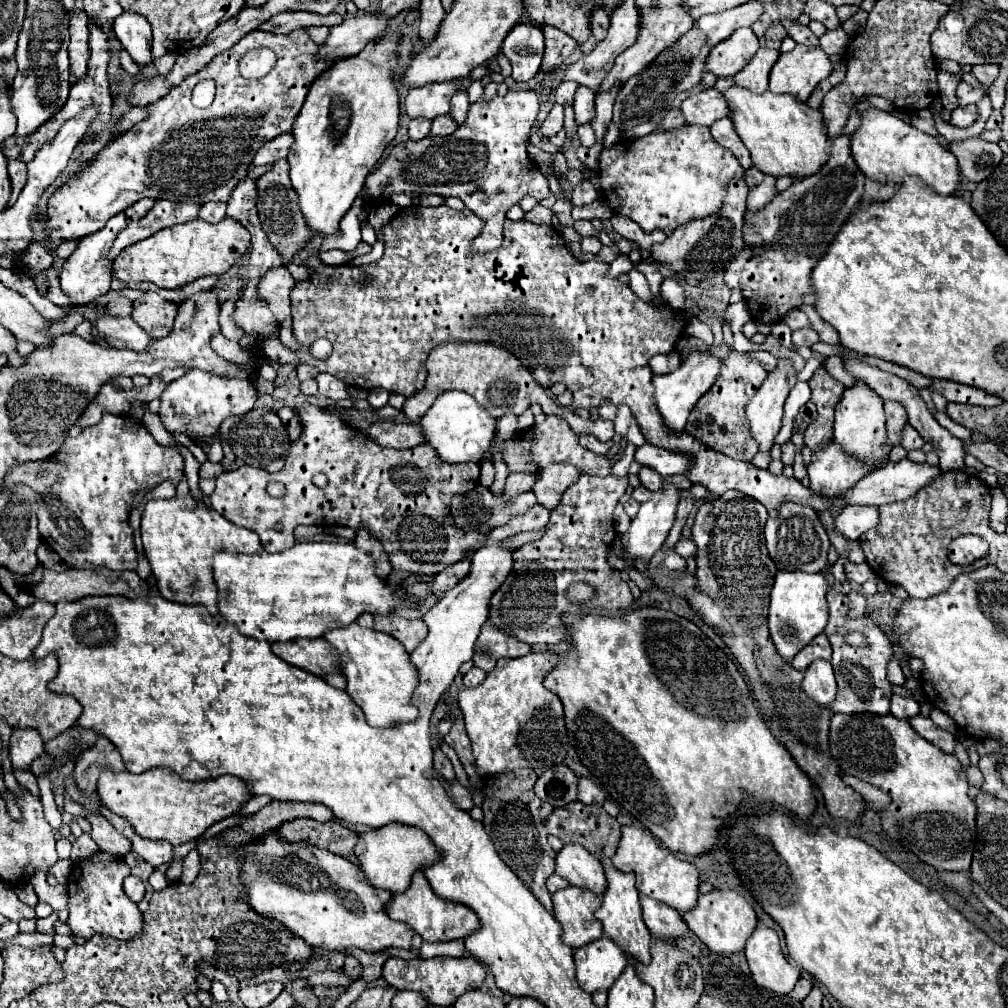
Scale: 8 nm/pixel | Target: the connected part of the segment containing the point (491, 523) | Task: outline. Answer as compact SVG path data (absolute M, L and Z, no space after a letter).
M478 484L474 490L454 496L450 514L456 526L464 532L488 532L504 526L512 516L526 514L532 506L536 506L534 492L526 492L516 496L512 502L504 502L502 496L494 496L486 486Z

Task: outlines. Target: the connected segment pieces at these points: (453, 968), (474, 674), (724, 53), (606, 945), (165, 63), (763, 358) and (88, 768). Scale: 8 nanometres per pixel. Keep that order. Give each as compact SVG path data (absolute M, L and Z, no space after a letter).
M472 956L466 958L430 958L430 960L402 960L402 958L388 958L382 970L384 980L388 986L396 990L414 990L420 992L430 1004L436 1006L452 1006L458 996L468 990L476 990L482 986L486 978L486 968Z
M474 666L468 674L464 674L464 686L466 686L466 688L474 688L474 686L482 684L482 682L484 682L484 678L486 678L486 672Z
M740 28L728 40L722 40L710 50L704 70L712 72L716 78L734 76L752 60L756 50L758 38L752 28Z
M600 938L592 944L574 950L576 978L588 994L610 990L614 980L624 972L628 958L620 946L610 938Z
M166 53L165 55L154 59L153 64L155 65L158 73L162 77L166 77L170 73L170 70L172 70L176 58L177 55L175 53Z
M767 351L750 352L748 356L762 363L767 372L771 372L772 370L774 370L779 361L778 358L774 357Z
M98 734L98 742L96 746L86 752L78 762L76 762L76 770L74 770L74 778L76 778L76 784L82 792L86 794L92 794L94 792L94 786L98 782L98 776L100 776L100 770L108 768L110 772L122 772L126 770L116 746L106 740L104 736Z

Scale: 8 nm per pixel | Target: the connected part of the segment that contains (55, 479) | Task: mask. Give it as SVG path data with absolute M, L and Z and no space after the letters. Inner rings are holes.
M104 414L100 424L84 428L76 438L66 440L60 450L42 462L26 462L8 472L4 488L12 488L12 484L26 484L40 494L38 508L38 530L42 540L52 546L52 550L60 552L58 556L72 568L110 568L110 570L136 570L136 548L132 538L132 528L128 524L128 514L132 508L132 500L138 492L146 488L154 488L164 480L170 480L174 486L184 478L184 462L174 446L160 446L152 434L138 422L128 416ZM30 470L48 470L44 476L34 478Z

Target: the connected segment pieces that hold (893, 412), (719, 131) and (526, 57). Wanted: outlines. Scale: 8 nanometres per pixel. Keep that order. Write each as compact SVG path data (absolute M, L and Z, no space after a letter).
M894 400L884 402L884 410L886 410L886 424L888 424L888 444L898 442L898 446L900 446L902 430L908 424L908 414L906 414L904 406Z
M730 118L716 120L716 122L710 126L710 132L712 132L714 140L716 140L720 146L732 150L732 154L738 158L738 162L740 162L740 166L742 166L744 170L752 168L750 152L748 152L748 148L742 144L742 140L738 138L738 134L734 132L734 124L732 124Z
M532 22L516 24L504 38L502 54L512 64L512 78L526 82L536 76L544 54L544 36L540 26Z

